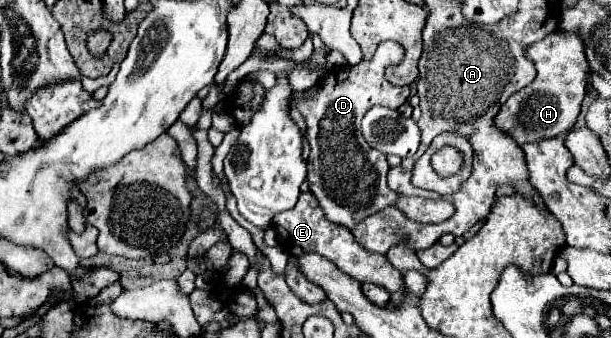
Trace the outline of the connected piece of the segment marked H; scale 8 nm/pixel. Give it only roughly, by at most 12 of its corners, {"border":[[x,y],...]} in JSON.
{"border":[[578,31],[526,49],[536,79],[496,123],[518,145],[566,135],[586,95]]}

